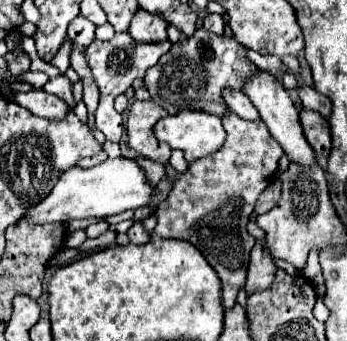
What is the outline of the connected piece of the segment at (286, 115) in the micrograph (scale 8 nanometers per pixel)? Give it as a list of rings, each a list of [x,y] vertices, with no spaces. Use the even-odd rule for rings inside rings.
[[[260,71],[256,77],[248,79],[246,83],[246,91],[244,91],[254,107],[260,111],[260,117],[262,121],[266,123],[268,131],[272,133],[272,137],[280,143],[280,147],[284,149],[286,157],[292,161],[292,163],[300,163],[300,165],[318,165],[318,155],[316,151],[312,151],[312,145],[308,143],[308,139],[304,139],[304,131],[300,129],[300,113],[298,109],[294,107],[288,91],[284,89],[282,81],[274,79],[268,71]]]

